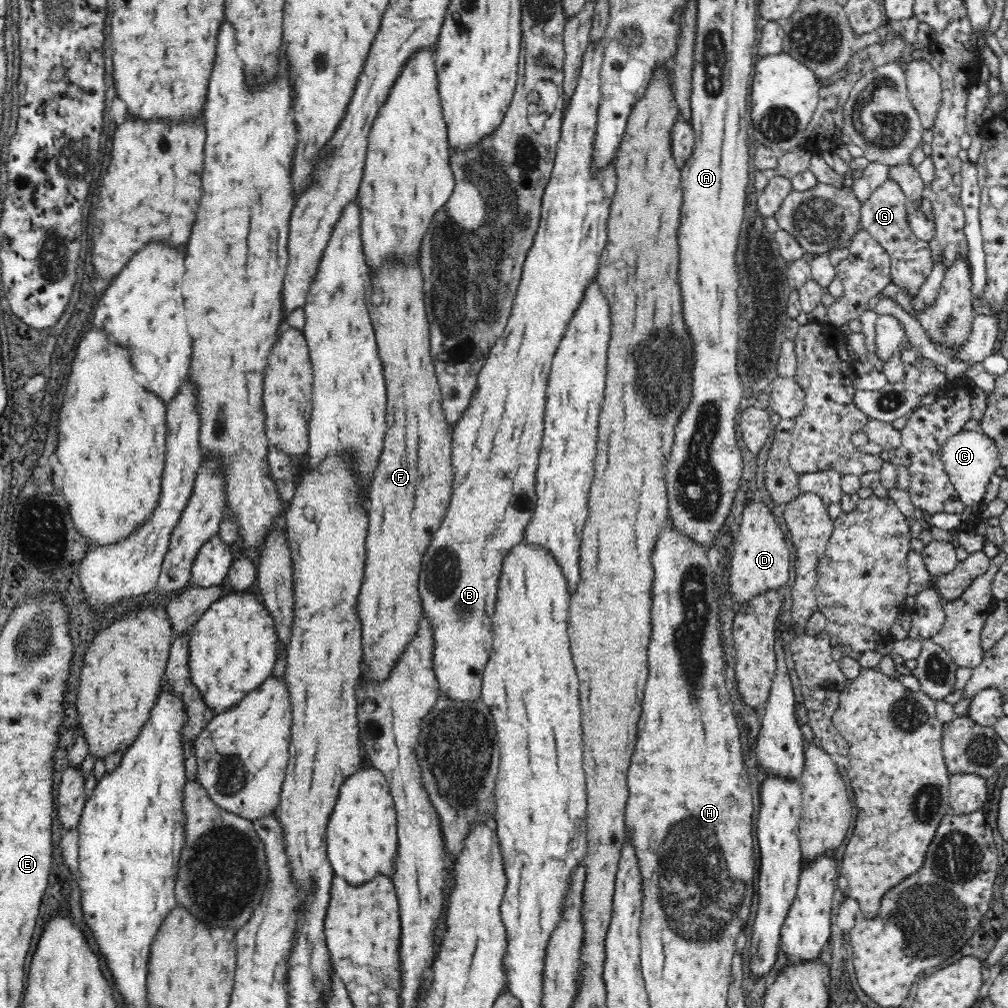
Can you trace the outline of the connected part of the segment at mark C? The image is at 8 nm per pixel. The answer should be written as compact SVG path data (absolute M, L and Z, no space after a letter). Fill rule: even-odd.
M963 429L946 440L941 448L940 457L943 460L944 471L952 486L955 487L960 502L964 505L964 510L960 514L934 512L930 515L929 522L932 526L954 531L957 526L960 526L960 523L974 522L978 518L980 508L984 505L982 501L984 492L988 488L990 477L995 474L996 466L998 466L999 454L994 441L984 433Z

